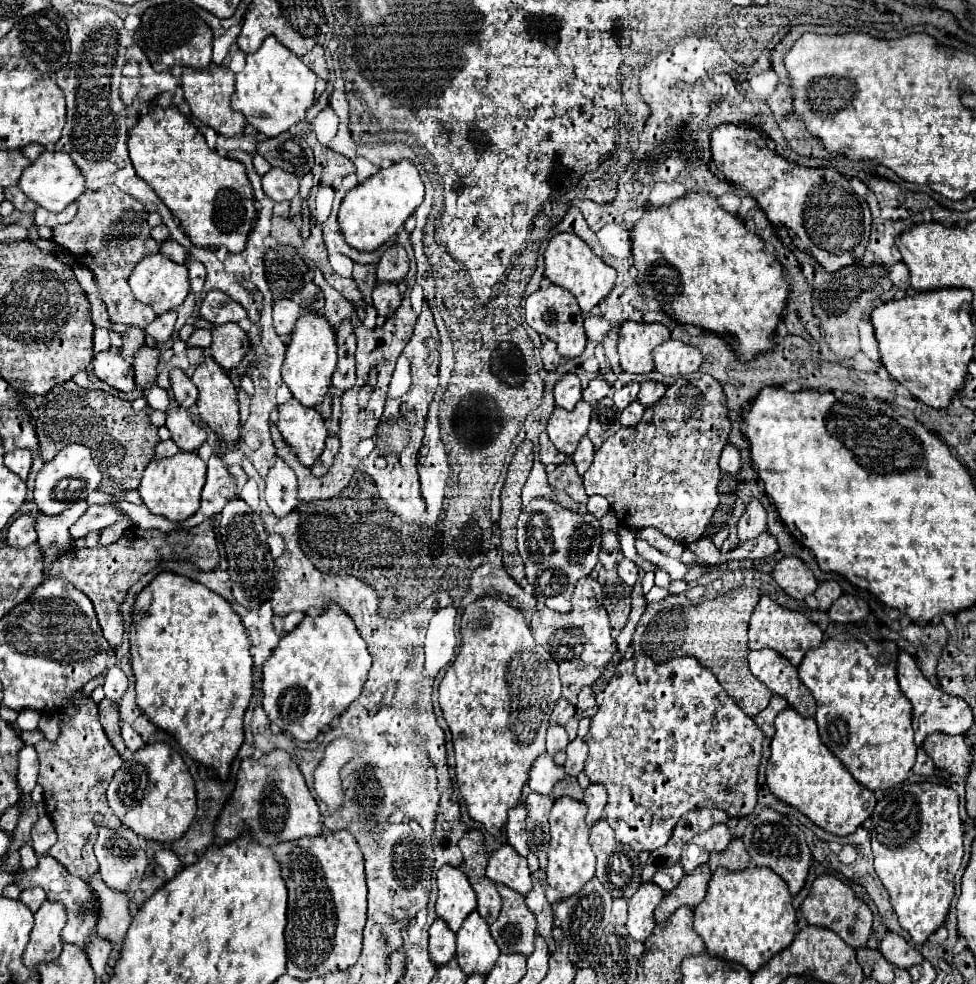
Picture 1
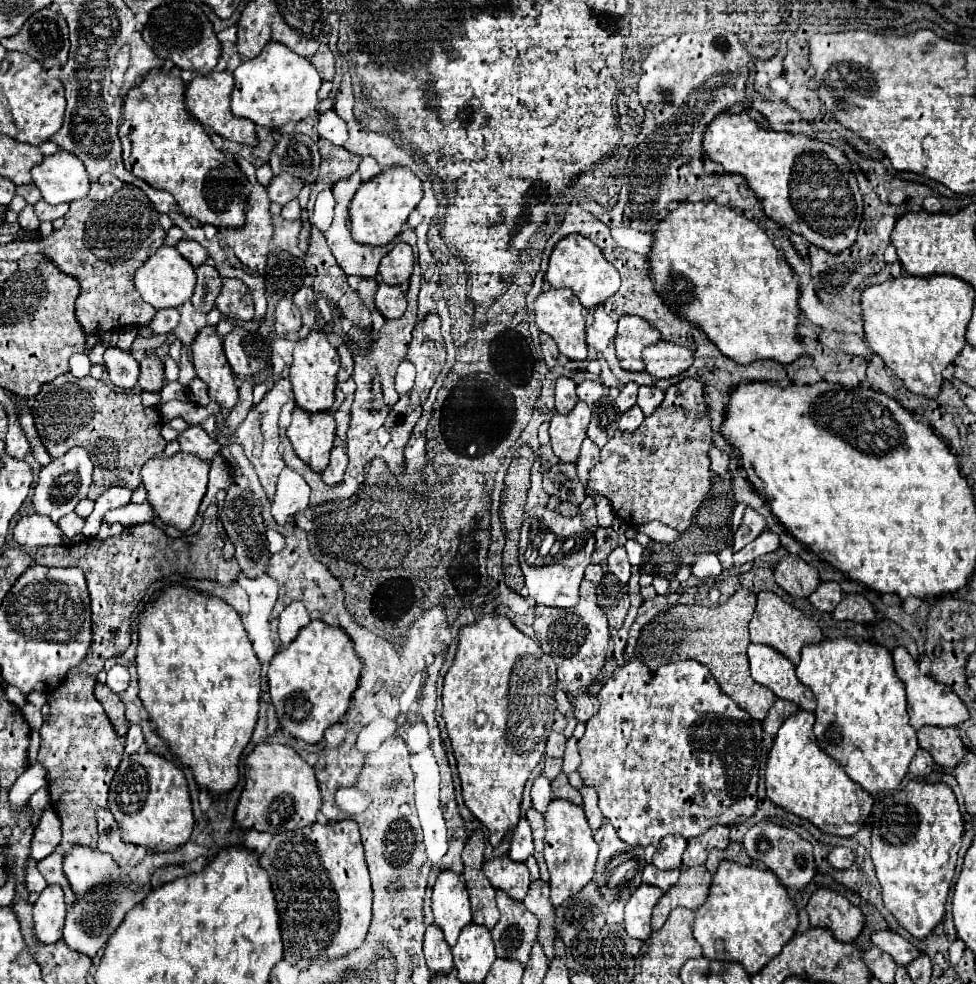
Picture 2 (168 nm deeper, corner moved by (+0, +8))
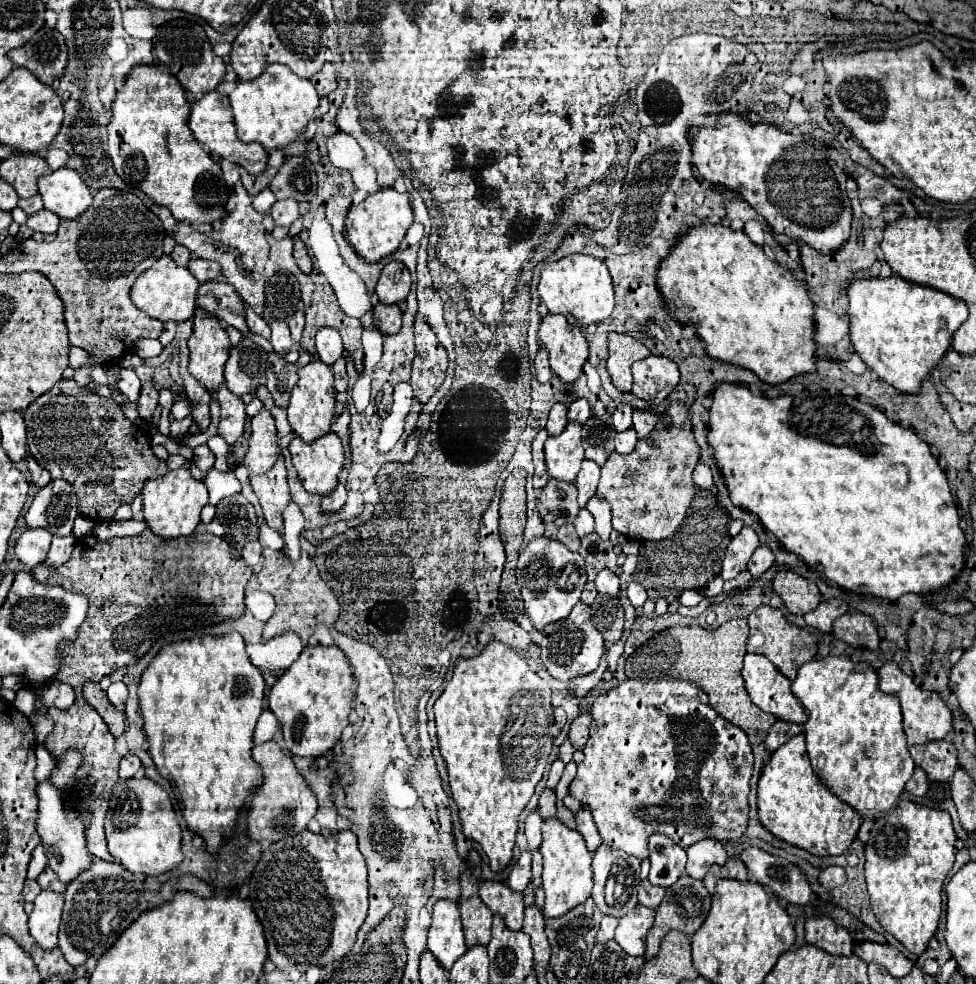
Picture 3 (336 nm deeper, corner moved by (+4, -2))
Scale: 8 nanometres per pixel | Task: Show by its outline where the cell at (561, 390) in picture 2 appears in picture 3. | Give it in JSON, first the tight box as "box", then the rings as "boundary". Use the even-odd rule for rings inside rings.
{"box":[546,403,568,435],"boundary":[[[556,403],[556,405],[550,409],[548,425],[546,425],[546,431],[548,431],[550,435],[558,435],[558,433],[562,433],[562,429],[564,429],[566,423],[568,423],[566,413],[568,413],[568,407],[566,407],[564,403]]]}

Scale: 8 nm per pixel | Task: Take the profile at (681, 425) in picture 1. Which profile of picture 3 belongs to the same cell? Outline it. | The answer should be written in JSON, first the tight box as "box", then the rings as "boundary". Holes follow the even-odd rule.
{"box":[596,401,700,541],"boundary":[[[674,401],[670,407],[658,417],[658,423],[654,431],[638,439],[636,447],[628,455],[620,455],[612,451],[602,467],[600,483],[596,489],[596,495],[604,501],[610,503],[612,507],[612,527],[636,541],[650,541],[650,539],[668,539],[672,537],[680,523],[686,517],[686,511],[694,499],[694,481],[692,481],[692,471],[700,459],[700,447],[694,441],[694,431],[692,431],[692,421],[690,421],[690,409],[684,401]]]}

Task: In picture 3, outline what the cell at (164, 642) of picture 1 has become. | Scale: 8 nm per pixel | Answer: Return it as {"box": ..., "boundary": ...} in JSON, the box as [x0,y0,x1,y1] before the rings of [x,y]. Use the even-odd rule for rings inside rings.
{"box":[138,631,266,853],"boundary":[[[234,631],[220,637],[200,635],[168,643],[148,663],[140,677],[138,701],[144,719],[144,731],[150,743],[148,751],[160,775],[178,787],[184,805],[184,819],[192,831],[202,835],[210,853],[216,853],[224,837],[232,835],[236,813],[262,779],[250,749],[252,733],[264,705],[264,689],[266,687],[260,671],[246,655],[242,635]]]}

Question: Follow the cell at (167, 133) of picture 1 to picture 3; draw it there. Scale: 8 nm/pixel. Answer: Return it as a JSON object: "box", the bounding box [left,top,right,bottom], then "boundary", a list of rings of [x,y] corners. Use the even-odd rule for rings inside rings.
{"box":[108,65,230,225],"boundary":[[[138,65],[130,71],[122,91],[112,103],[108,153],[122,181],[144,191],[156,205],[172,211],[174,219],[192,225],[222,221],[230,189],[222,169],[194,139],[188,127],[190,103],[170,71]]]}

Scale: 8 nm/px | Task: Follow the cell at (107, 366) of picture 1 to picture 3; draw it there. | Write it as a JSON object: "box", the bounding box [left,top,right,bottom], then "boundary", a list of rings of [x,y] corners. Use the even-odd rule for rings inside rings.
{"box":[104,365,142,403],"boundary":[[[106,365],[104,369],[106,371],[118,371],[118,383],[116,383],[118,391],[124,393],[130,403],[136,403],[142,381],[136,377],[134,369],[126,369],[126,367],[118,367],[118,365]]]}

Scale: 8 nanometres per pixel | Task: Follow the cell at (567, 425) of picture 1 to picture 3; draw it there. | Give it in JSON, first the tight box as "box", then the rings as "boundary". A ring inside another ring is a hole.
{"box":[544,421,584,481],"boundary":[[[570,421],[560,435],[550,435],[544,443],[546,469],[548,475],[558,481],[574,481],[580,463],[584,459],[582,447],[582,427],[580,423]]]}

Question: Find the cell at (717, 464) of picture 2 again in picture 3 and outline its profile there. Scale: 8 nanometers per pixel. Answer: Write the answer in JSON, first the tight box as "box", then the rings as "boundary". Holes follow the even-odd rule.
{"box":[694,463,714,491],"boundary":[[[698,463],[696,465],[696,469],[694,469],[694,483],[698,485],[698,487],[702,487],[702,489],[710,489],[710,491],[714,491],[714,481],[712,481],[712,471],[710,471],[710,467],[706,465],[706,463]]]}

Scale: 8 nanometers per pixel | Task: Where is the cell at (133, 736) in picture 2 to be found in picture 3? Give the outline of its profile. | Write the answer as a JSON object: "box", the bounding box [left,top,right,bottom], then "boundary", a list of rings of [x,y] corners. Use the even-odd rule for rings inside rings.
{"box":[120,753,142,779],"boundary":[[[128,753],[128,755],[124,755],[122,761],[120,761],[120,777],[122,777],[122,779],[134,777],[140,767],[142,767],[140,759],[138,759],[134,753]]]}

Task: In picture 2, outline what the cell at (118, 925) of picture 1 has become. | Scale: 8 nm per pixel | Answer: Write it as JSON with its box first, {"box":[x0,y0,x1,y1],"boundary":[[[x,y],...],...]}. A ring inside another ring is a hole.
{"box":[64,845,122,897],"boundary":[[[74,845],[74,849],[64,855],[64,875],[72,891],[82,897],[102,881],[122,877],[122,871],[108,853]]]}

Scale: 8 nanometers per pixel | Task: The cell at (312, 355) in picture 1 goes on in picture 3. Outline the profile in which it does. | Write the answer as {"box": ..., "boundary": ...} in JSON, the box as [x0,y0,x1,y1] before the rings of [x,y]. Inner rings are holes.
{"box":[288,361,334,441],"boundary":[[[310,361],[308,365],[298,369],[298,383],[292,389],[290,405],[288,405],[288,421],[292,425],[292,431],[302,437],[304,441],[314,441],[326,431],[330,431],[332,419],[334,419],[334,377],[330,365],[324,361]]]}

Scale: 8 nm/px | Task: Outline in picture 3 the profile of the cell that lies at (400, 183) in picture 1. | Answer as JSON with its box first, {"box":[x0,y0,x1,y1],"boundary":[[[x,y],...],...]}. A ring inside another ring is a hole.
{"box":[346,187,414,263],"boundary":[[[382,187],[362,203],[350,207],[346,215],[346,239],[364,261],[372,263],[398,249],[412,221],[414,215],[408,193],[398,193],[394,187]]]}

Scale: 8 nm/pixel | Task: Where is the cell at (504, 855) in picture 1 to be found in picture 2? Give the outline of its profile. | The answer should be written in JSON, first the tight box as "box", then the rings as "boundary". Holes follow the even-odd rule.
{"box":[484,857,530,901],"boundary":[[[498,857],[484,863],[484,875],[494,889],[504,891],[510,899],[522,901],[528,893],[530,873],[526,863],[516,863],[510,857]]]}

